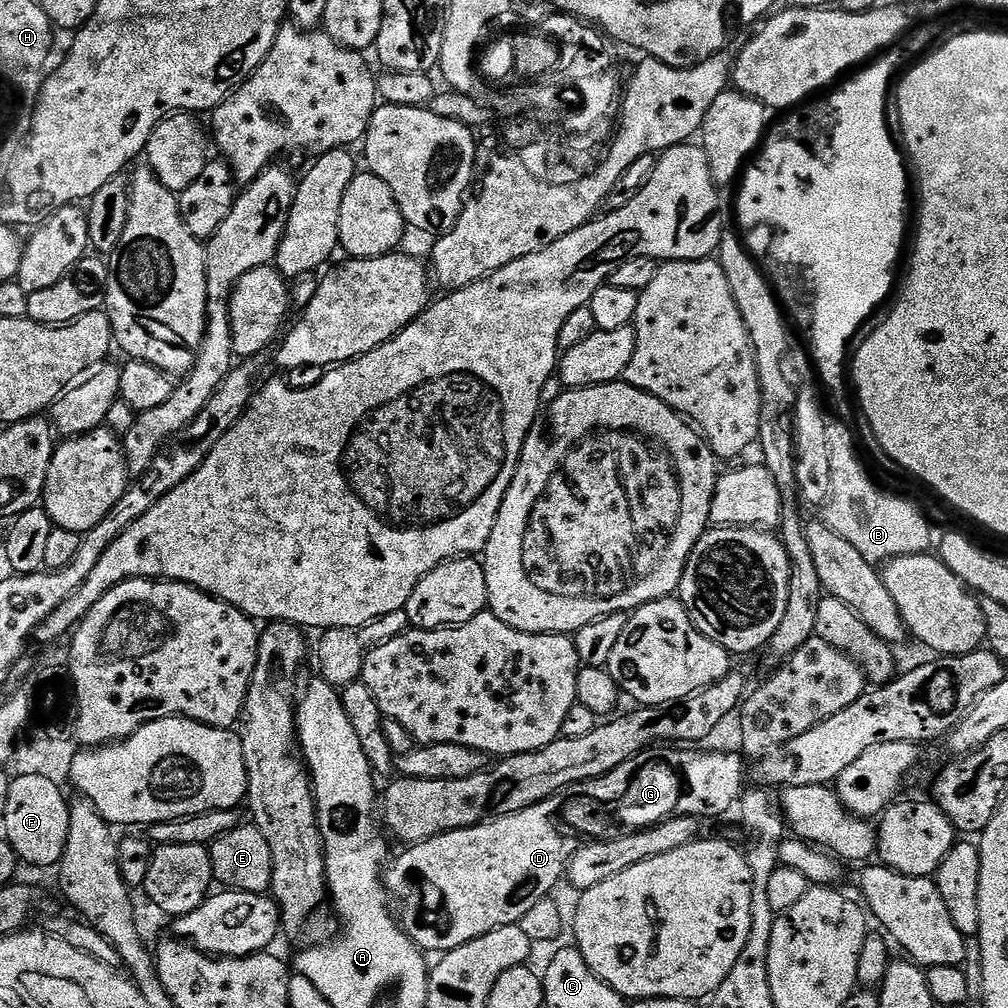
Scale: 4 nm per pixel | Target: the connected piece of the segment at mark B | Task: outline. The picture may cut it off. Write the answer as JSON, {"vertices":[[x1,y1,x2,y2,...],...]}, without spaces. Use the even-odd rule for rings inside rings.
{"vertices":[[829,423,826,438,830,438,832,451,832,495,826,505,828,527,846,538,846,542,850,542,850,546,854,546,854,550,858,550,862,558,874,565,893,560,895,556,918,556,927,553,931,549,928,547,931,544,933,547,934,544,932,528,928,525,927,518,910,501,876,488,877,481,872,481,864,473,865,465,854,451,853,437,843,424]]}

